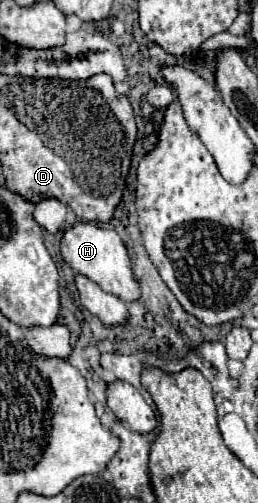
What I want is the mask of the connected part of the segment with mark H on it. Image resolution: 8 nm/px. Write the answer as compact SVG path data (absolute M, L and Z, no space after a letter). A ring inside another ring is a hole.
M75 223L71 229L67 229L63 233L61 255L73 271L89 277L103 291L117 295L121 301L131 303L131 301L137 301L141 297L141 287L133 275L127 247L115 229L99 227L99 225L91 225L91 223Z

